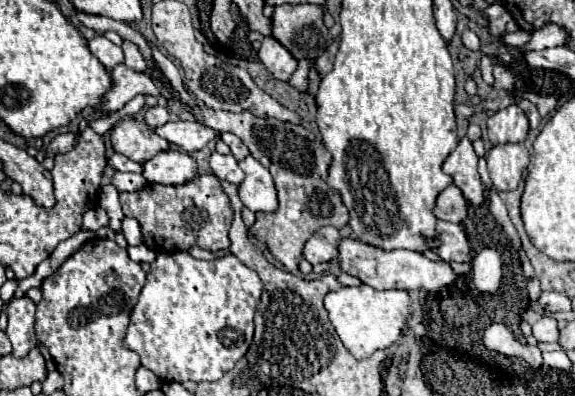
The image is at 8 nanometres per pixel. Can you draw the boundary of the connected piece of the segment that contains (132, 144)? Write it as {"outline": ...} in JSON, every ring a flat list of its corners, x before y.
{"outline":[[134,117,122,119,120,123,116,123,116,127,112,127,110,145,116,153,122,153,138,163,144,163,158,151,170,147,168,141,158,137,144,121,136,121]]}

